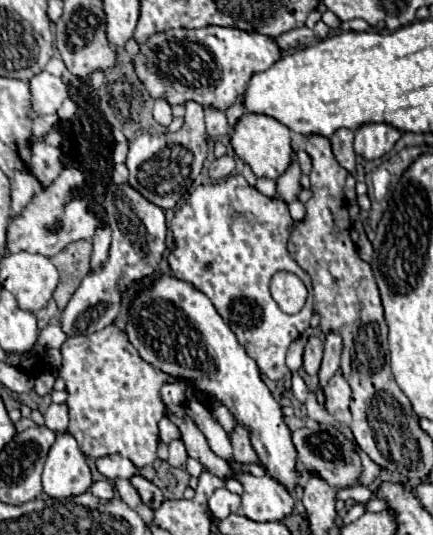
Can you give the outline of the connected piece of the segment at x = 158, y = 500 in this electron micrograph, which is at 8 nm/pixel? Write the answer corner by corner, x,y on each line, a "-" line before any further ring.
134,474
134,476
130,478
130,484
136,488
136,492
140,494
142,502
144,502
146,506
150,506
152,510
156,510
156,508
164,502
164,494
160,492
160,488
158,488
156,484
152,484
150,480
142,478
140,474

